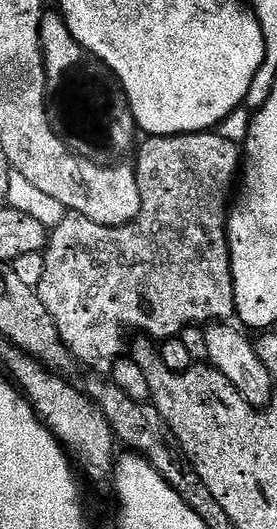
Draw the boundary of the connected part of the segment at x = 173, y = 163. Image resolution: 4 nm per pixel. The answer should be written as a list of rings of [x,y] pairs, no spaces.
[[[211,130],[209,132],[188,132],[184,136],[152,136],[143,139],[142,149],[141,144],[137,149],[138,152],[138,164],[136,163],[136,171],[138,174],[138,185],[140,186],[140,194],[142,195],[142,209],[138,215],[138,219],[134,220],[131,224],[125,224],[122,228],[105,228],[99,224],[92,224],[89,222],[83,223],[82,236],[78,236],[78,232],[74,228],[58,228],[53,229],[52,235],[49,237],[48,243],[44,248],[44,255],[46,257],[46,269],[44,270],[44,278],[40,280],[40,286],[36,290],[40,299],[44,302],[44,306],[48,306],[48,314],[52,314],[52,318],[56,322],[56,326],[60,330],[62,335],[62,340],[68,346],[68,350],[74,355],[75,361],[79,365],[82,364],[86,368],[91,368],[91,373],[94,374],[110,374],[113,373],[114,363],[123,355],[122,347],[126,344],[126,328],[139,328],[139,333],[145,334],[147,337],[153,338],[155,341],[161,342],[161,340],[166,340],[169,336],[174,336],[174,338],[181,337],[184,329],[191,326],[206,326],[211,322],[226,322],[235,315],[234,310],[234,283],[232,282],[232,262],[230,261],[230,247],[228,246],[228,238],[226,237],[226,217],[228,215],[228,205],[232,200],[232,193],[236,188],[236,181],[240,176],[240,148],[239,145],[233,144],[219,135],[217,131]]]

